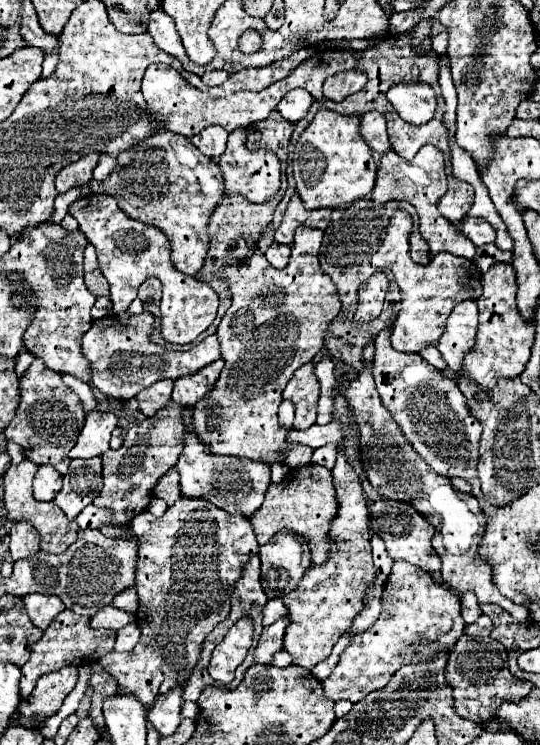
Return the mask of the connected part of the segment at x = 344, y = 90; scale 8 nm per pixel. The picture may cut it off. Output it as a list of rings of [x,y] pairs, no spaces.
[[[344,71],[326,79],[324,95],[338,102],[360,91],[364,85],[366,85],[366,75],[362,71]]]

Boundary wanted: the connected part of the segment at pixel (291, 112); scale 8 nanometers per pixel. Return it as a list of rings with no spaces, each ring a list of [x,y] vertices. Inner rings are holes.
[[[292,89],[290,93],[286,93],[284,97],[282,97],[282,101],[278,103],[278,113],[286,119],[286,121],[290,121],[290,123],[296,123],[296,121],[300,121],[304,115],[306,115],[306,111],[310,109],[310,105],[312,105],[312,97],[310,97],[310,93],[306,93],[304,89]]]

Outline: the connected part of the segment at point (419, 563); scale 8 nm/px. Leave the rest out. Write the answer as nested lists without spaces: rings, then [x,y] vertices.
[[[378,499],[370,505],[370,515],[372,515],[370,529],[384,539],[386,551],[392,557],[392,561],[408,561],[416,567],[422,567],[424,571],[430,571],[430,573],[440,571],[442,561],[438,561],[438,555],[430,547],[430,541],[434,537],[434,525],[430,525],[426,521],[426,517],[422,517],[410,503]]]

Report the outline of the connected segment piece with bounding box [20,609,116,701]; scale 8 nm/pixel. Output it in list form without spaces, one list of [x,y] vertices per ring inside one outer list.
[[[64,609],[50,623],[50,627],[44,629],[42,639],[36,641],[30,647],[30,659],[20,667],[22,669],[20,701],[24,701],[32,693],[32,689],[34,689],[36,681],[42,677],[42,673],[50,673],[54,669],[66,667],[66,665],[76,665],[76,667],[92,665],[100,657],[104,657],[106,653],[110,653],[114,649],[114,641],[116,641],[116,631],[114,629],[94,629],[90,625],[88,617],[74,615],[74,613],[70,613],[70,609]]]

